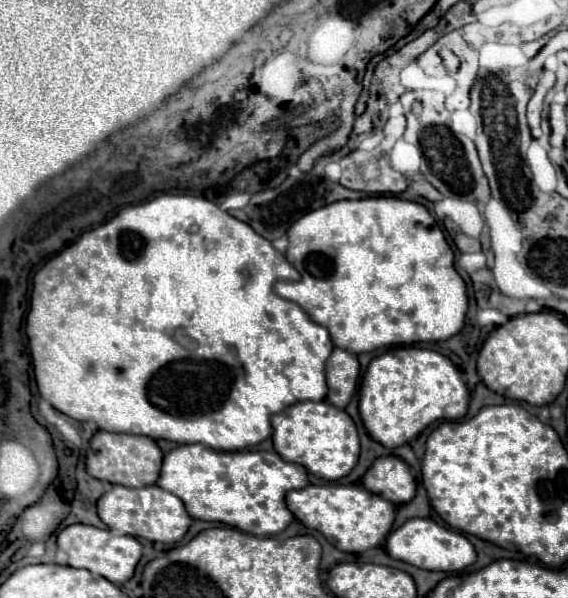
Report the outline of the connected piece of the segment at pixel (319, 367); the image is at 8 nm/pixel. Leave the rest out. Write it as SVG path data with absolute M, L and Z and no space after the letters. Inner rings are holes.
M159 195L147 203L129 205L111 221L83 232L35 273L31 311L27 315L27 337L39 393L57 411L77 421L95 421L99 429L111 433L135 433L175 443L201 443L215 451L237 451L257 445L273 433L271 415L299 401L323 401L327 395L325 361L333 351L327 329L313 323L297 303L291 303L273 291L277 281L299 281L299 277L297 269L283 257L283 253L275 251L265 237L257 235L247 223L231 217L203 197Z

